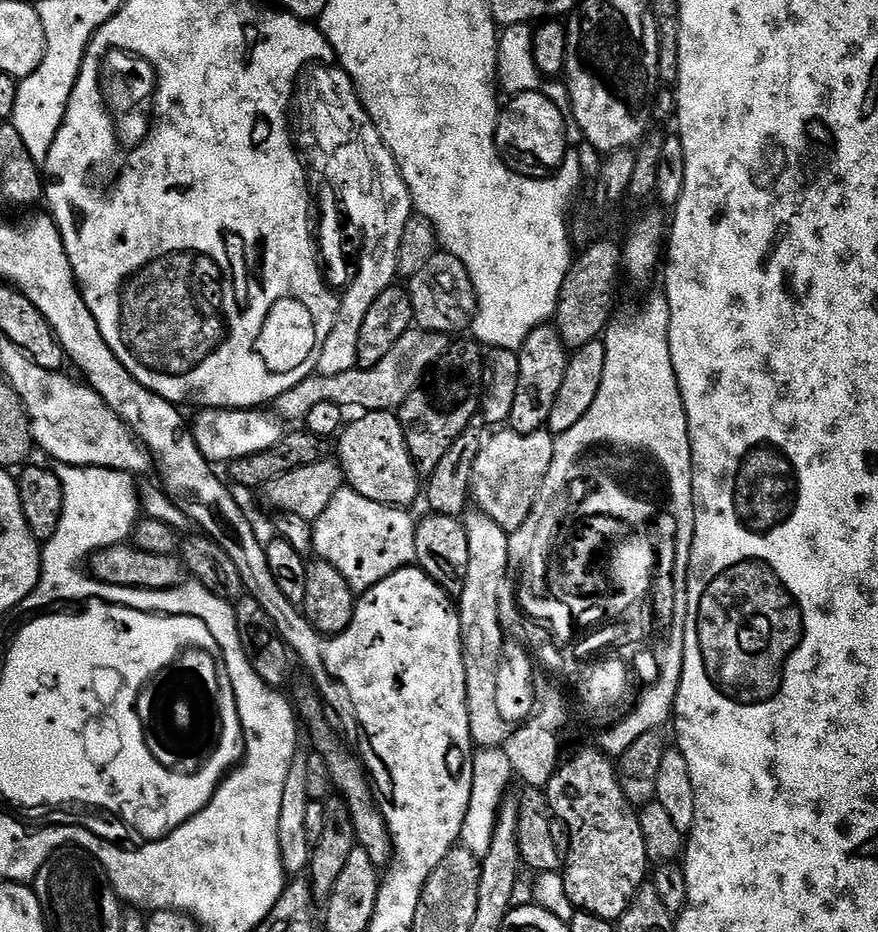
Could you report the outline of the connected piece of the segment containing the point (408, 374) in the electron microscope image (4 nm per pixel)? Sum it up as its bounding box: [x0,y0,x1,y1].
[275,327,449,426]

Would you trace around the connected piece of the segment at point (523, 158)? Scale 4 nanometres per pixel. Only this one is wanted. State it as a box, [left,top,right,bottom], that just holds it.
[496,91,569,176]

